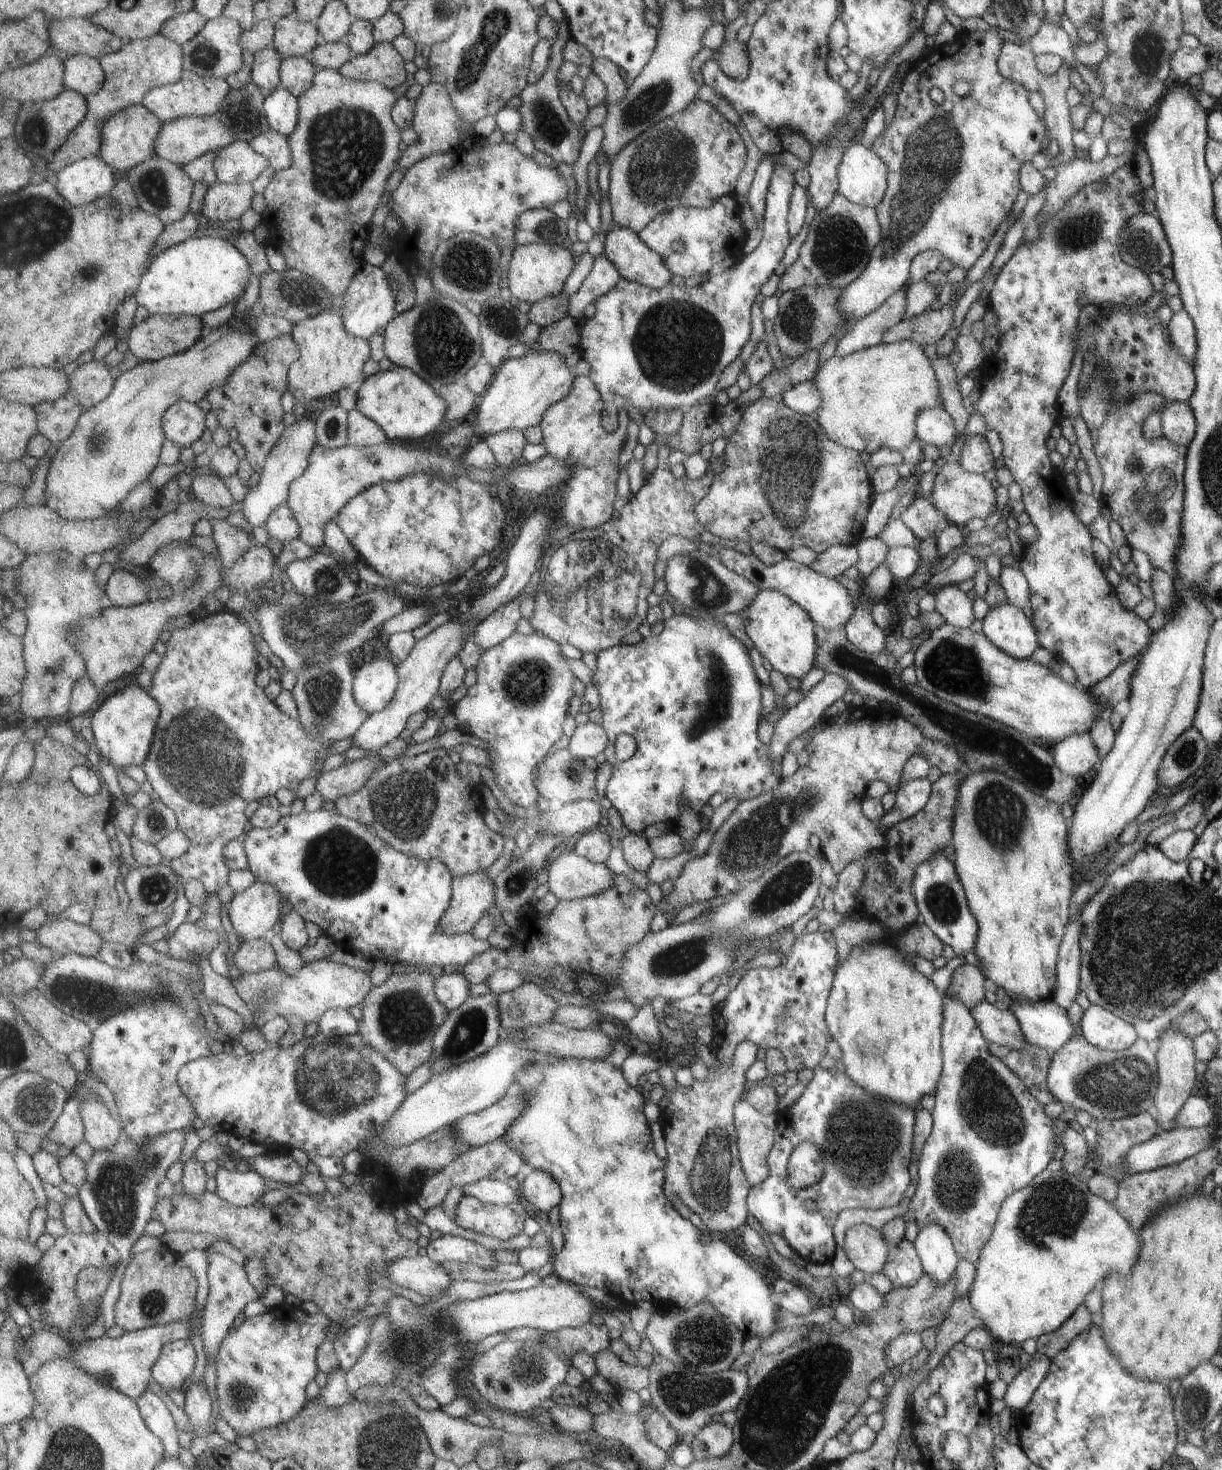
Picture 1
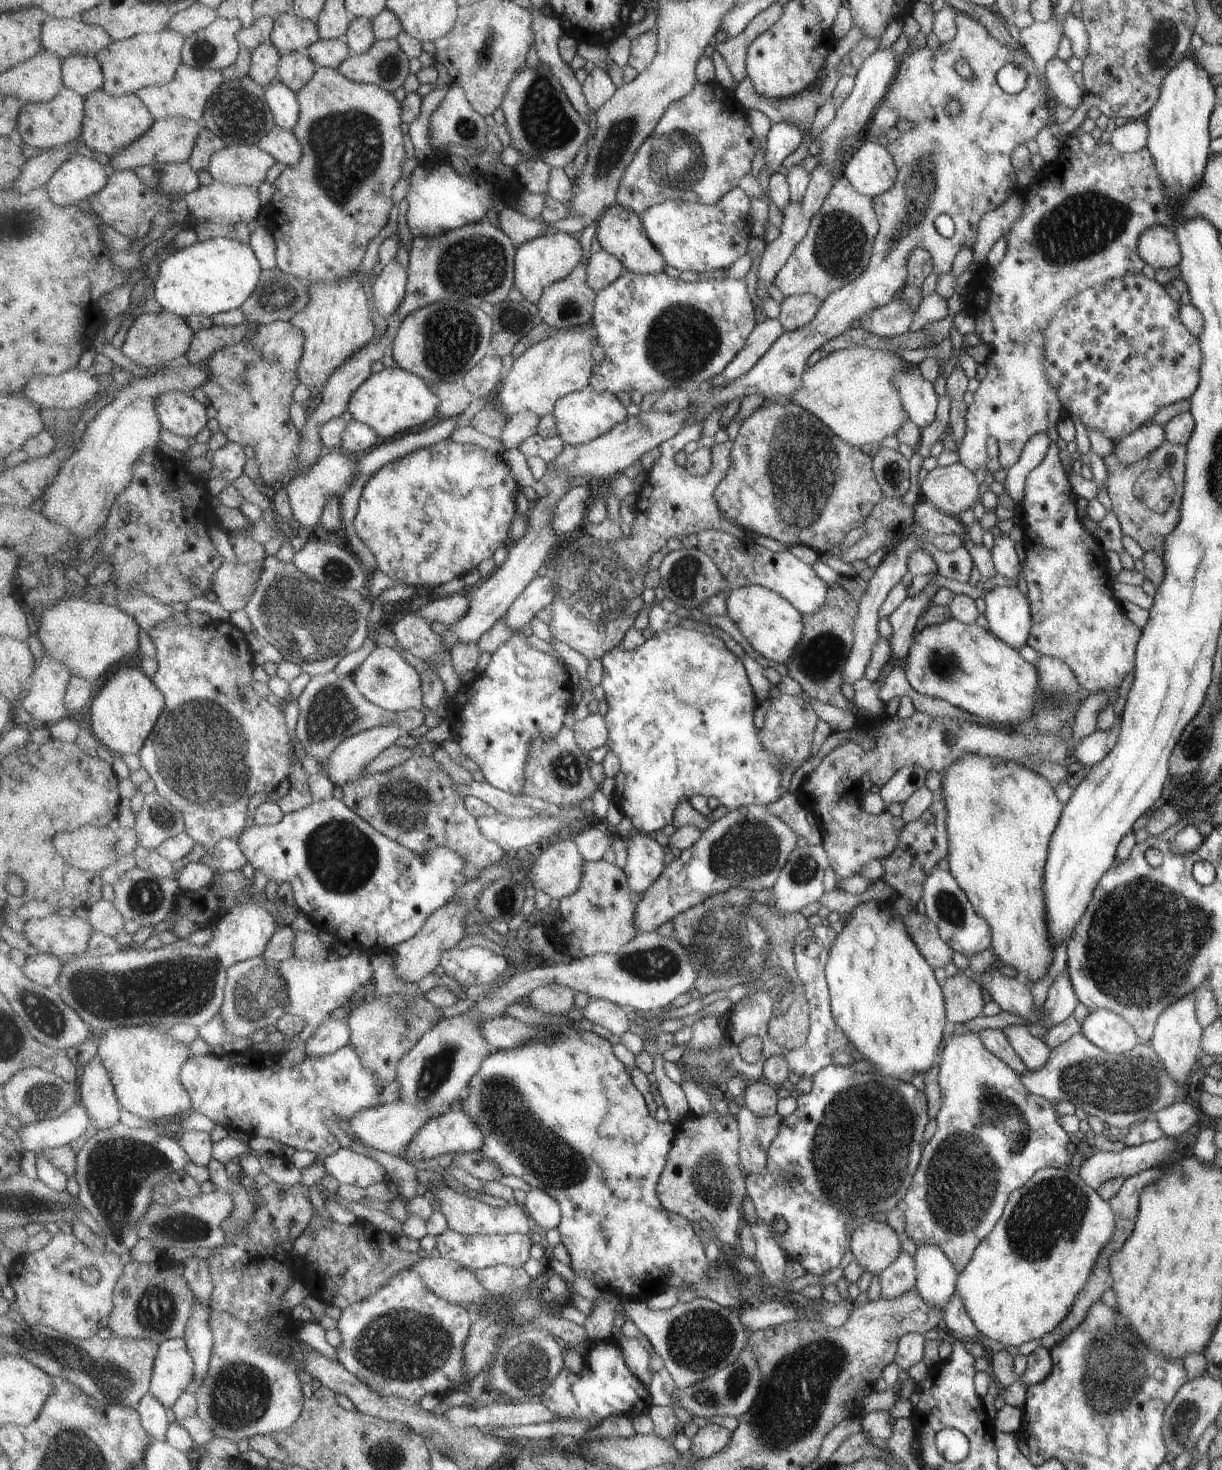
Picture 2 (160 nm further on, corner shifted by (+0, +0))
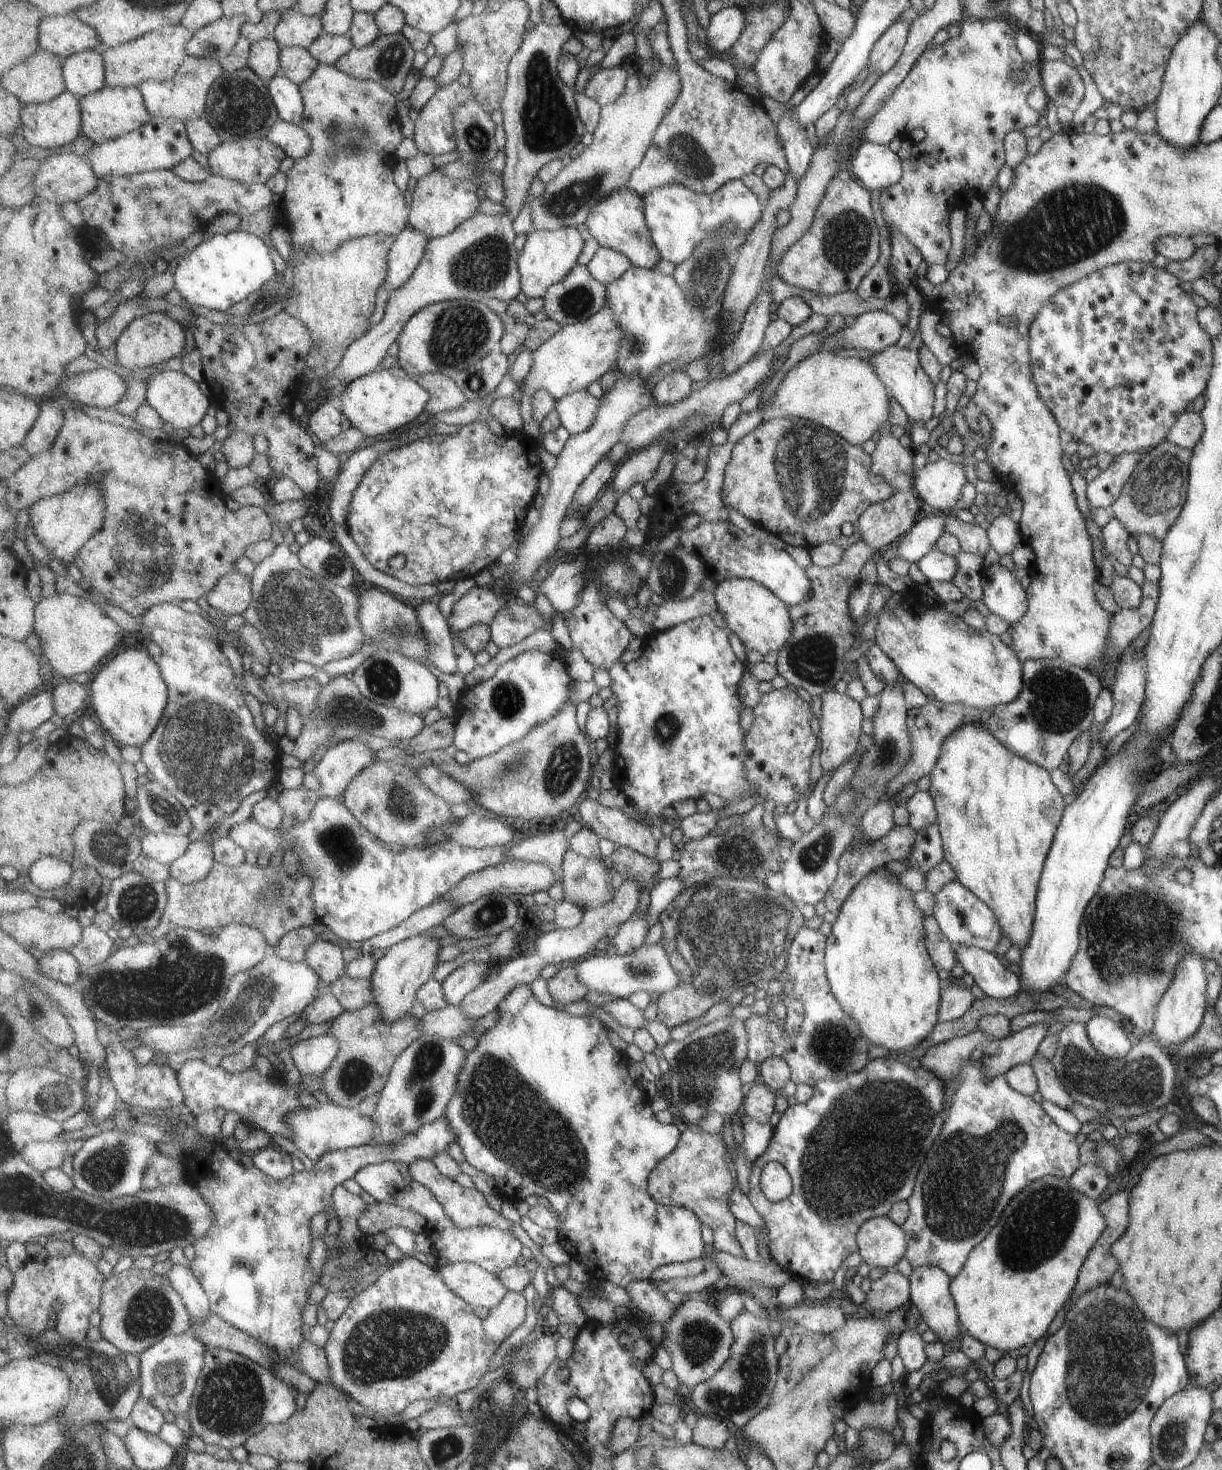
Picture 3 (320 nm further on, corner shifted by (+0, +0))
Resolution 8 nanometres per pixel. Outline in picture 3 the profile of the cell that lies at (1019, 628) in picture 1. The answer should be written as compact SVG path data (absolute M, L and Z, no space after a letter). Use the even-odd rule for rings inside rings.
M1000 562L992 563L982 569L980 577L982 601L991 614L999 616L1009 626L1025 614L1029 604L1025 598L1029 597L1011 570L1003 568Z

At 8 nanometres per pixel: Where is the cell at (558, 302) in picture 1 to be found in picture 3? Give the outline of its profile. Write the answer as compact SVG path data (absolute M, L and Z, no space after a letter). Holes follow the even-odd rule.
M578 264L567 275L567 278L550 286L543 297L545 300L544 310L549 319L556 320L560 325L574 325L588 321L607 304L607 287L608 285L595 278L587 264Z

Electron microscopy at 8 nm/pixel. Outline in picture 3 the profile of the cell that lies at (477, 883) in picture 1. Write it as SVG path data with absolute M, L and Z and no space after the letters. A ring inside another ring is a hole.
M423 933L393 944L389 950L379 954L375 972L369 980L373 987L374 1002L380 1008L382 1019L388 1025L393 1025L407 1016L415 1004L418 990L432 979L441 944L437 939L429 938L427 935Z

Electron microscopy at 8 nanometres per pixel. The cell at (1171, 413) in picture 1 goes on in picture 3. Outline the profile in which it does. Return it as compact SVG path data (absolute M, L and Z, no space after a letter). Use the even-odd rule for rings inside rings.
M1185 411L1174 422L1166 438L1167 442L1193 450L1195 444L1202 438L1204 424L1199 413Z

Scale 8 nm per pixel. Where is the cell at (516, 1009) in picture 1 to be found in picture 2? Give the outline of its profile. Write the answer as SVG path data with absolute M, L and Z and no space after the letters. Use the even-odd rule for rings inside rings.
M548 984L539 988L527 996L528 1004L555 1015L569 1012L575 1007L575 994L572 988L560 984Z

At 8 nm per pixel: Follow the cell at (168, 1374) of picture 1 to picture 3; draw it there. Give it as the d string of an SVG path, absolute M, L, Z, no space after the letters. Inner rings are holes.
M191 1331L180 1335L165 1337L161 1342L150 1346L145 1352L140 1353L142 1374L142 1396L149 1402L159 1406L163 1412L172 1411L175 1415L187 1414L194 1396L194 1390L202 1376L202 1368L206 1361L208 1346Z

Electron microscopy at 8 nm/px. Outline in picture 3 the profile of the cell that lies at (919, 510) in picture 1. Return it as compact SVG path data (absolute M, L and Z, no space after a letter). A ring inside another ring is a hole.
M953 513L946 514L944 530L957 538L963 552L978 554L983 557L990 548L986 530L983 530L978 524L960 521Z

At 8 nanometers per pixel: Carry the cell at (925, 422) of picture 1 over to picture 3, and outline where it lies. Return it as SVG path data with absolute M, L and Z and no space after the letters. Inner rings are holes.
M889 345L886 349L871 355L866 361L874 368L889 396L901 405L911 424L921 425L928 422L932 417L933 384L919 364L917 349L909 350Z

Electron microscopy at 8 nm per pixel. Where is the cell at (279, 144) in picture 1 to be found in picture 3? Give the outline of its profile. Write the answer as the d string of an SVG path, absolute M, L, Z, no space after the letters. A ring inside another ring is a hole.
M279 119L268 134L268 139L281 146L295 161L306 157L311 151L314 140L303 125Z

